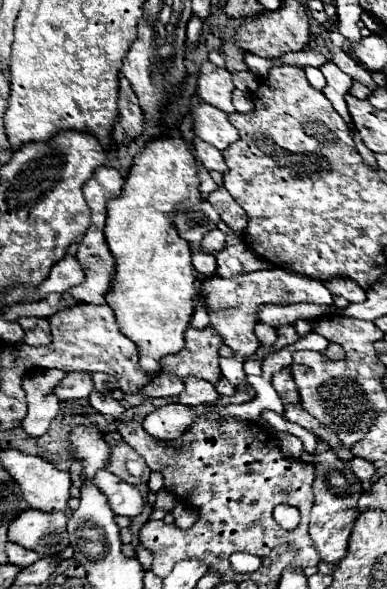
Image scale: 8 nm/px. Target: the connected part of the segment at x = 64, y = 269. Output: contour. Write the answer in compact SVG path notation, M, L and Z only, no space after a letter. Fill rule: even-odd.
M66 253L50 269L48 281L44 281L44 285L40 285L40 289L32 289L32 293L24 293L24 301L28 301L28 297L32 301L42 301L42 299L46 299L46 295L50 295L50 293L64 293L64 291L80 285L82 281L84 281L84 271L80 269L76 257Z

